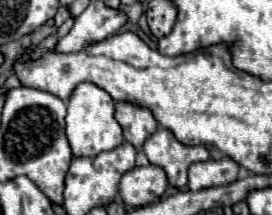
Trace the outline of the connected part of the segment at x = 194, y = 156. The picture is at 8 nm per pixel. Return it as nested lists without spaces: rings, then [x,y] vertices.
[[[166,128],[156,130],[144,142],[142,150],[148,156],[150,164],[160,166],[166,172],[168,182],[174,188],[186,186],[186,172],[188,172],[190,164],[210,158],[210,154],[204,146],[186,146],[186,144],[178,142],[174,138],[174,134],[170,134],[170,130],[166,130]]]

